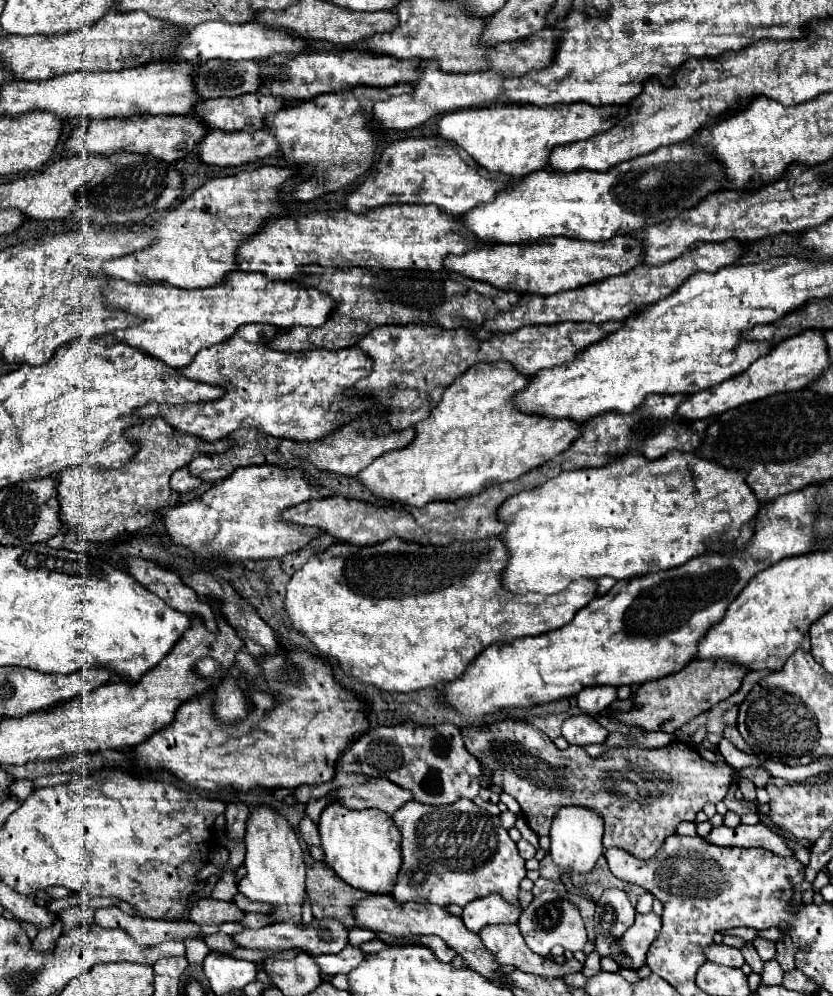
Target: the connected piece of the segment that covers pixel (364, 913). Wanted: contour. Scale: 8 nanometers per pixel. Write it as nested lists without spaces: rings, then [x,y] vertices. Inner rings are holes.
[[[373,895],[373,897],[367,897],[367,899],[359,901],[353,907],[353,911],[355,911],[357,927],[371,929],[371,931],[383,931],[383,933],[389,933],[389,935],[393,935],[397,939],[409,937],[409,935],[437,935],[463,959],[463,963],[469,969],[479,971],[487,979],[495,977],[495,971],[497,971],[499,965],[495,963],[493,955],[483,947],[479,935],[477,933],[469,933],[469,929],[465,929],[463,921],[461,921],[461,917],[449,915],[443,907],[419,905],[419,903],[401,905],[391,895]]]

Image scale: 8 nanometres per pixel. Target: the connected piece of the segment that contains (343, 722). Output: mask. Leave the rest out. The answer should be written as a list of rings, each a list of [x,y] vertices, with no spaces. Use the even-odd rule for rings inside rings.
[[[279,649],[273,657],[259,657],[257,661],[261,663],[261,677],[271,689],[269,693],[265,693],[257,683],[249,681],[237,669],[231,671],[241,691],[251,699],[251,715],[241,721],[221,723],[211,711],[215,699],[215,691],[211,689],[205,695],[183,703],[169,727],[153,733],[145,743],[133,749],[133,759],[143,767],[169,769],[183,783],[203,791],[249,791],[255,785],[267,789],[295,789],[299,785],[319,785],[331,781],[337,771],[337,761],[341,759],[345,749],[349,749],[355,737],[369,727],[367,713],[371,703],[365,697],[359,697],[341,687],[333,677],[331,663],[327,659],[311,655],[309,651]]]

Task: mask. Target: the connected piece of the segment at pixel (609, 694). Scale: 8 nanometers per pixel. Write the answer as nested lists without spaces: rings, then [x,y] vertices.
[[[599,685],[599,687],[587,687],[581,693],[577,693],[577,703],[583,711],[595,715],[603,713],[613,701],[617,699],[617,689],[609,685]]]

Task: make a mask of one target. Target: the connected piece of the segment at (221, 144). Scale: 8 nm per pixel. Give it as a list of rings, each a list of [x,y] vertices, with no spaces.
[[[267,129],[261,131],[209,131],[197,145],[199,159],[207,165],[239,167],[277,153],[277,139]]]

